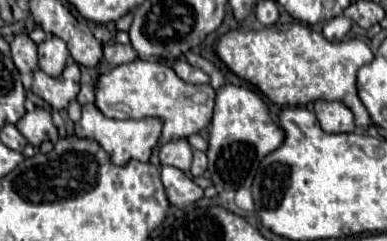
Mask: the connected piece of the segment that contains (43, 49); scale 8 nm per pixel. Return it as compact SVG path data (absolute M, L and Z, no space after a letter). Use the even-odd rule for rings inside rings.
M48 36L42 44L38 44L38 66L50 76L58 76L68 60L66 42L58 36Z

